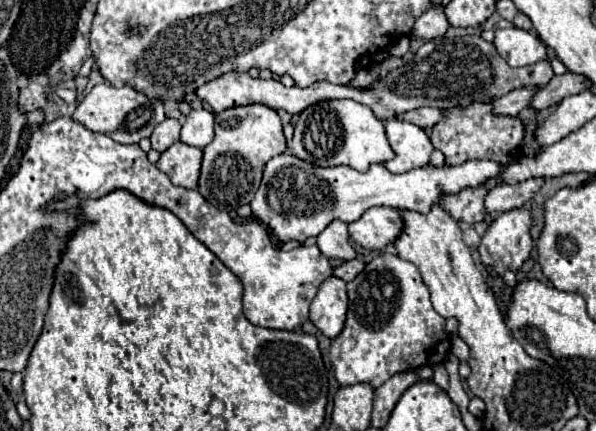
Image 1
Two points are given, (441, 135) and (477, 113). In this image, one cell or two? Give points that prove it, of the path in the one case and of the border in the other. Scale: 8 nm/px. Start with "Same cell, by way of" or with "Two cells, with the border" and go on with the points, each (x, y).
Same cell, by way of (461, 115)

